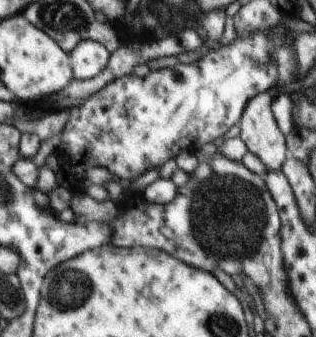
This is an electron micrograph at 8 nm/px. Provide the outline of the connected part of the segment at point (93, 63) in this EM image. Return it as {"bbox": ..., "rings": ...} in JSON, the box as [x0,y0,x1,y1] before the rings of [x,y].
{"bbox":[69,39,110,80],"rings":[[[87,39],[79,42],[69,55],[77,80],[87,80],[97,76],[107,66],[110,52],[100,42]]]}

